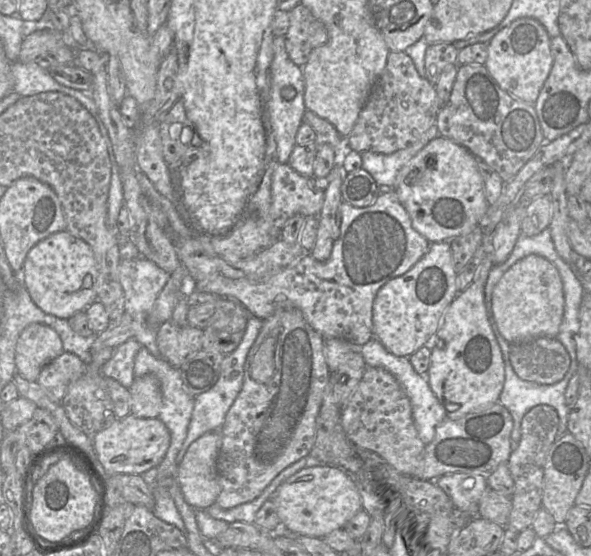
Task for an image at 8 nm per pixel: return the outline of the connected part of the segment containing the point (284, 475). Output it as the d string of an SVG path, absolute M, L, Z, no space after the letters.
M303 458L279 473L264 489L261 495L253 501L230 509L222 509L214 504L206 511L214 519L227 522L228 524L235 522L254 524L257 512L267 500L273 497L278 487L289 477L307 467L306 459Z

